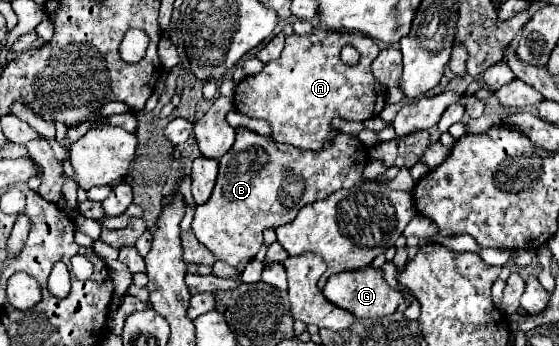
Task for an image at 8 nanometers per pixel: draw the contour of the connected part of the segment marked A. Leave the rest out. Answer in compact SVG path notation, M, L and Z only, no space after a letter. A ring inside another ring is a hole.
M317 26L303 36L291 34L277 60L267 62L259 74L247 76L237 84L233 104L249 118L267 120L273 128L273 140L303 150L319 150L329 134L335 134L331 128L335 116L363 122L379 116L385 108L387 88L371 74L371 62L379 52L381 48L375 40L355 32L327 32ZM343 46L353 46L361 54L355 66L341 60Z

